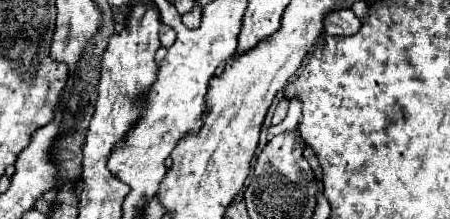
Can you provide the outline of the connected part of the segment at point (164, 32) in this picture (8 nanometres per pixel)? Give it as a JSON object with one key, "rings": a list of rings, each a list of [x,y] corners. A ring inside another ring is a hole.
{"rings":[[[162,24],[159,30],[159,40],[161,40],[161,46],[163,46],[163,48],[169,48],[169,46],[173,44],[173,40],[176,40],[175,30]]]}

